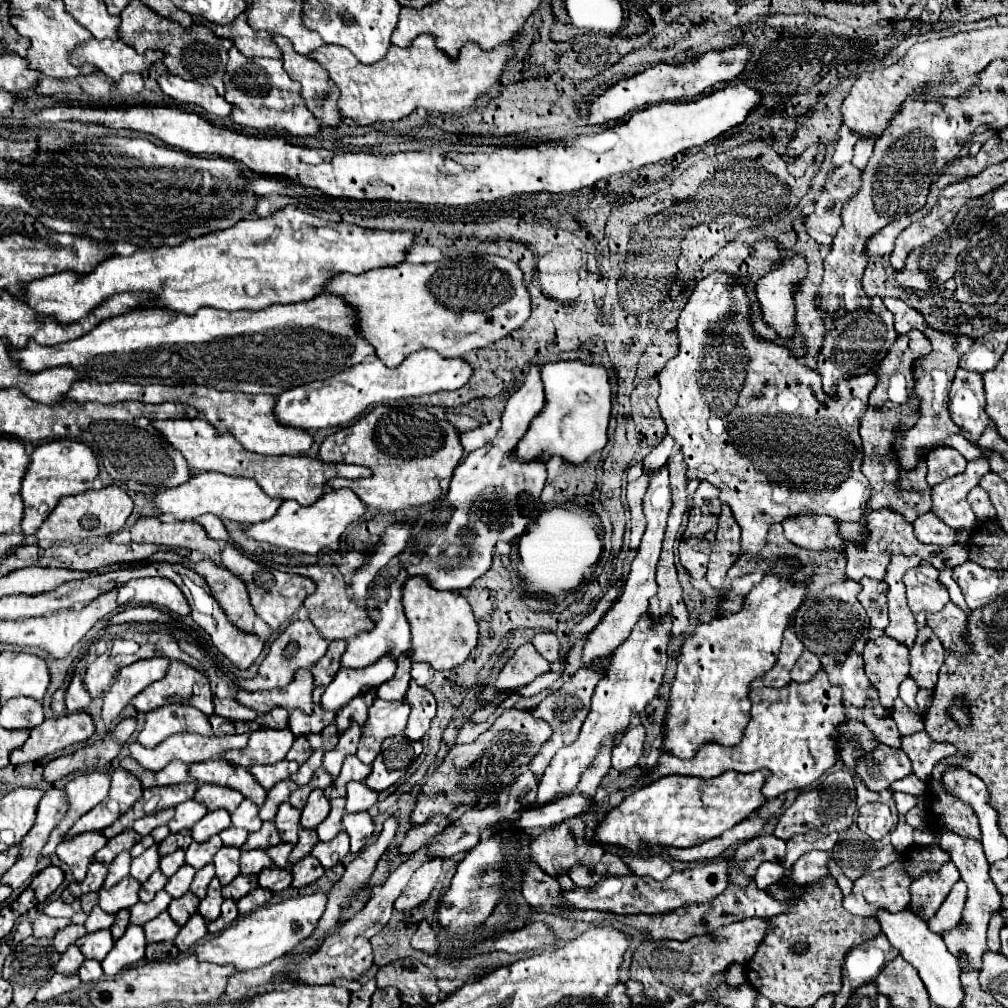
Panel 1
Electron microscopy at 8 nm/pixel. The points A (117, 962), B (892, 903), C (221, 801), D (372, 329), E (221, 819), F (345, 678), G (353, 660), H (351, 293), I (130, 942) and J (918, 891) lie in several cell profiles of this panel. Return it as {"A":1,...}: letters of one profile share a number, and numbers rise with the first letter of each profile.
{"A":1,"B":2,"C":3,"D":4,"E":5,"F":6,"G":7,"H":4,"I":1,"J":8}

